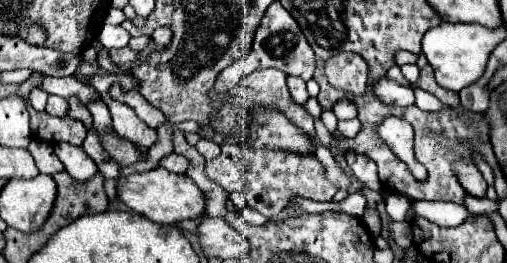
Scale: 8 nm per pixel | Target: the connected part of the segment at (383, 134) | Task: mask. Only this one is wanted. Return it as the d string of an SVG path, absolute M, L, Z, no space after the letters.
M386 116L378 126L376 126L376 134L388 144L388 148L410 168L412 176L416 180L426 180L426 168L420 166L420 162L414 158L414 150L412 150L412 140L414 140L414 132L412 126L404 120L404 118L396 118L396 116Z

